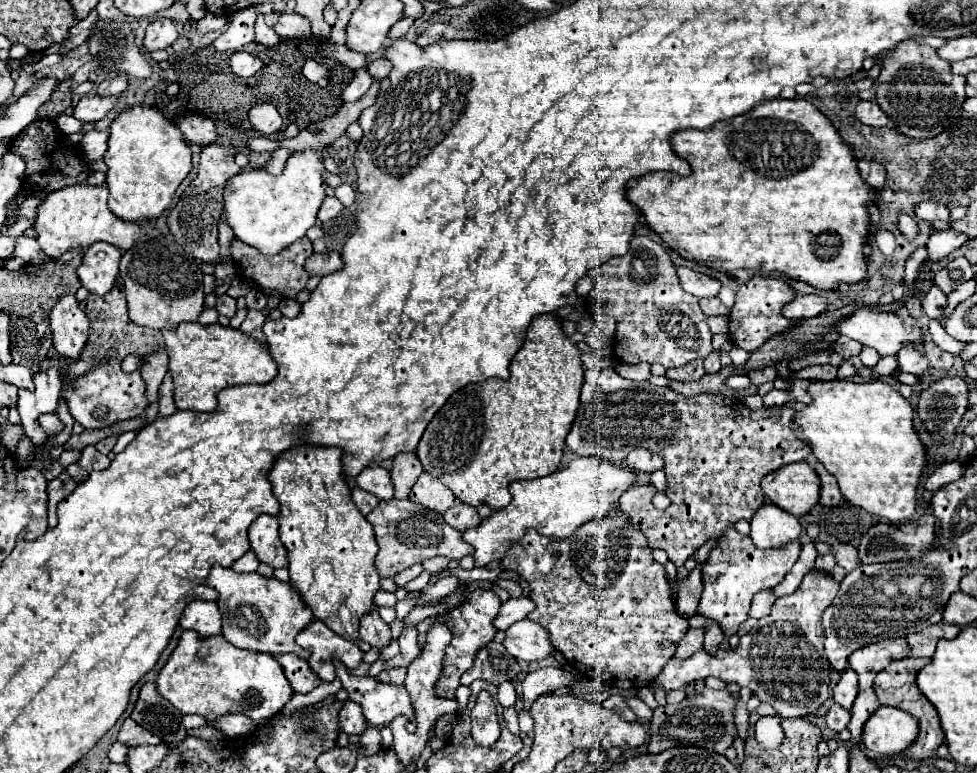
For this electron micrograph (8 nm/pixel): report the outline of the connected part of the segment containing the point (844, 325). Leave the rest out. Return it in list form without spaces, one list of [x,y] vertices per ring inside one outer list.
[[[859,308],[851,316],[835,322],[833,330],[839,332],[841,336],[861,342],[863,346],[875,348],[879,352],[879,356],[895,356],[899,352],[899,348],[903,346],[903,342],[917,342],[919,348],[923,342],[919,324],[913,316],[897,316],[893,312],[875,312],[875,310],[865,310],[865,308]]]

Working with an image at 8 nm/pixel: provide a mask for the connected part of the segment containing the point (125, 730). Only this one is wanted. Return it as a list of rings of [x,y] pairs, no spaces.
[[[127,718],[119,730],[119,738],[117,738],[121,744],[133,748],[137,744],[161,744],[161,738],[147,732],[145,728],[141,728],[139,724],[135,724],[131,718]]]

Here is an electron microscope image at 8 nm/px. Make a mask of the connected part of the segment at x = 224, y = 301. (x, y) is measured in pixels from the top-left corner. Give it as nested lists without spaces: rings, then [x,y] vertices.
[[[221,294],[221,296],[217,296],[217,302],[215,302],[215,310],[219,312],[219,314],[223,314],[223,316],[227,316],[227,318],[231,318],[233,314],[235,314],[235,300],[231,298],[231,296],[227,296],[227,294]]]

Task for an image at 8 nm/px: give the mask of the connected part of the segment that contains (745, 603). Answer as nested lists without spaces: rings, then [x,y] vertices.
[[[727,528],[725,534],[719,538],[717,546],[711,552],[709,560],[703,568],[703,598],[699,600],[697,614],[713,618],[719,622],[723,634],[729,638],[737,632],[739,624],[747,620],[751,598],[761,590],[771,590],[777,586],[783,576],[791,570],[797,562],[801,550],[801,542],[791,542],[787,550],[759,550],[750,536],[739,534],[735,528]]]

